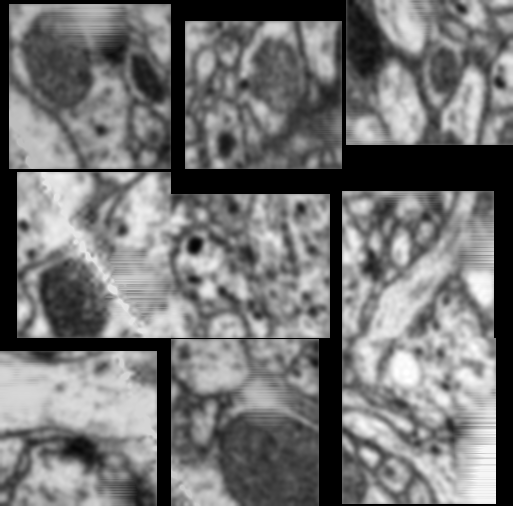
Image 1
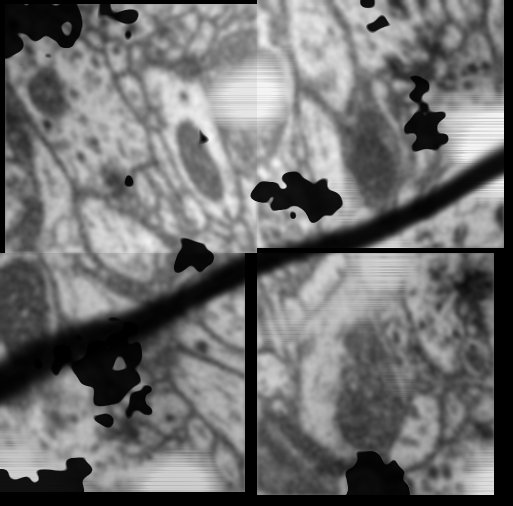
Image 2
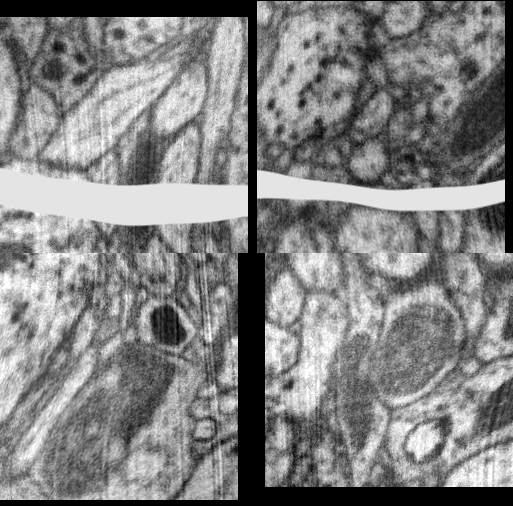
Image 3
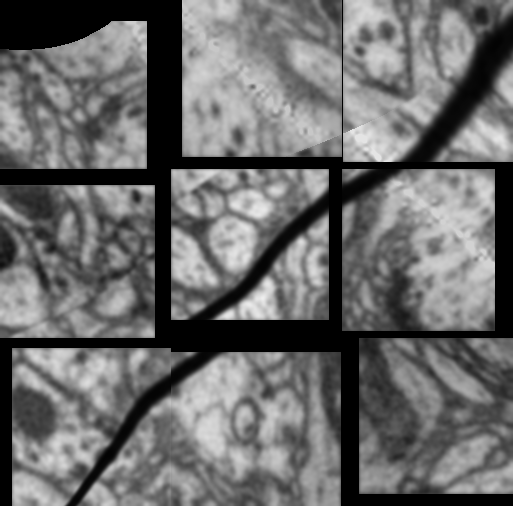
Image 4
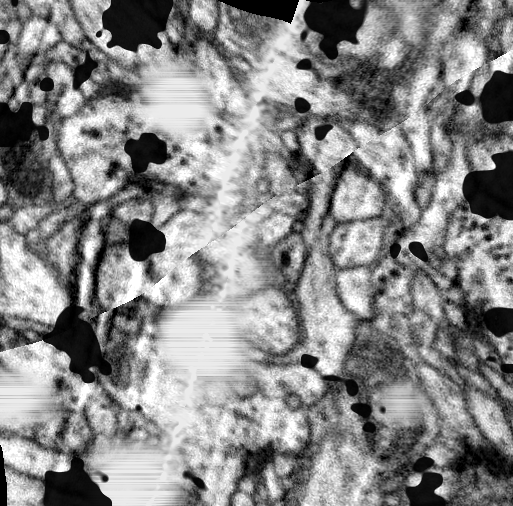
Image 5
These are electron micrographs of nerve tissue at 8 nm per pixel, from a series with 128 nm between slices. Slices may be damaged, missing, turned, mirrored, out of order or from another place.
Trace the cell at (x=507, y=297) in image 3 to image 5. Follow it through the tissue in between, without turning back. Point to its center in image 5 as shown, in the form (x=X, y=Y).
(x=54, y=362)

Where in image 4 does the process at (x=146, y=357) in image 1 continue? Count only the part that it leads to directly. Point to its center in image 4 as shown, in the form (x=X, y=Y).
(x=232, y=242)

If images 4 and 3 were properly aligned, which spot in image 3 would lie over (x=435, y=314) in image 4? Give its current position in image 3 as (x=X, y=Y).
(x=28, y=345)

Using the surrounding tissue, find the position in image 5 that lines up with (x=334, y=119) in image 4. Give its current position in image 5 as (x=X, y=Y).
(x=310, y=117)

